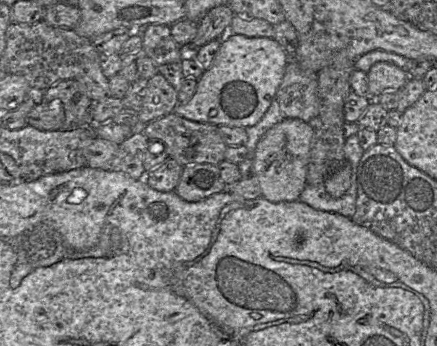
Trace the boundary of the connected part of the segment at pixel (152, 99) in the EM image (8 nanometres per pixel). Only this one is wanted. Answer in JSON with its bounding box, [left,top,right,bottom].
[138,72,178,125]

